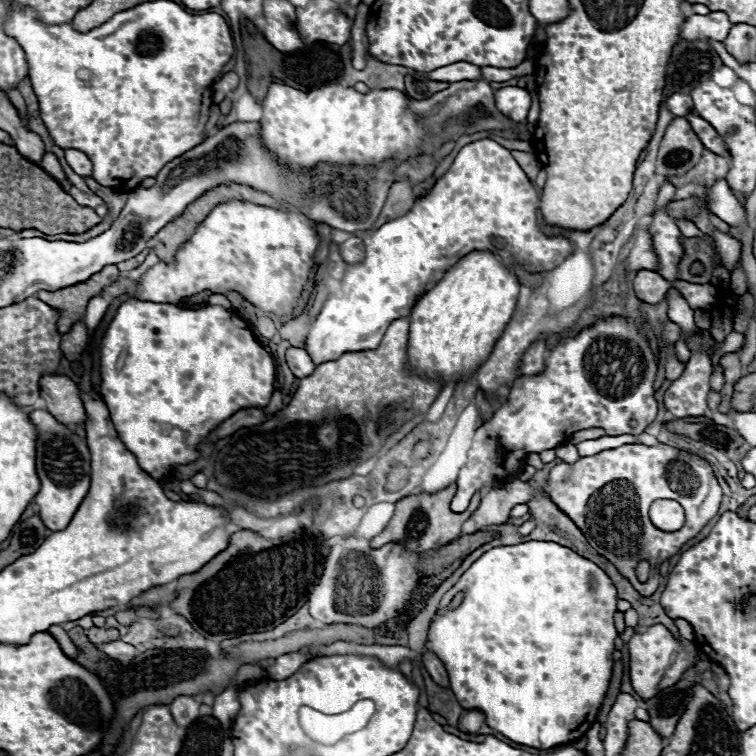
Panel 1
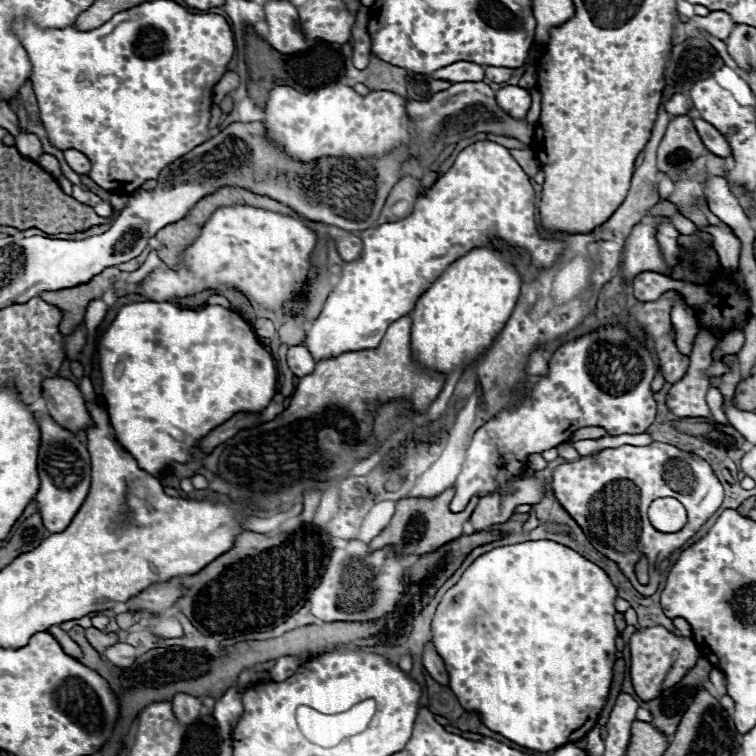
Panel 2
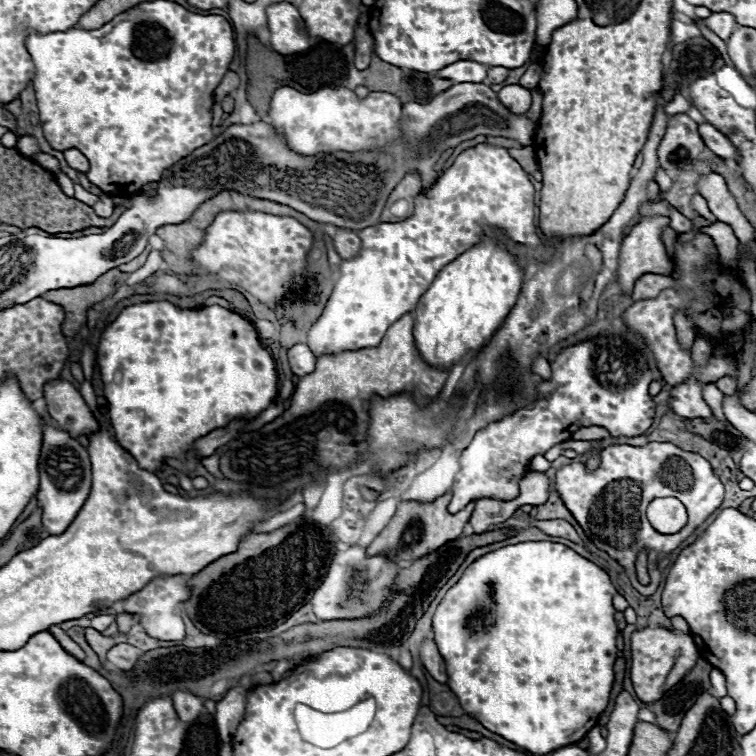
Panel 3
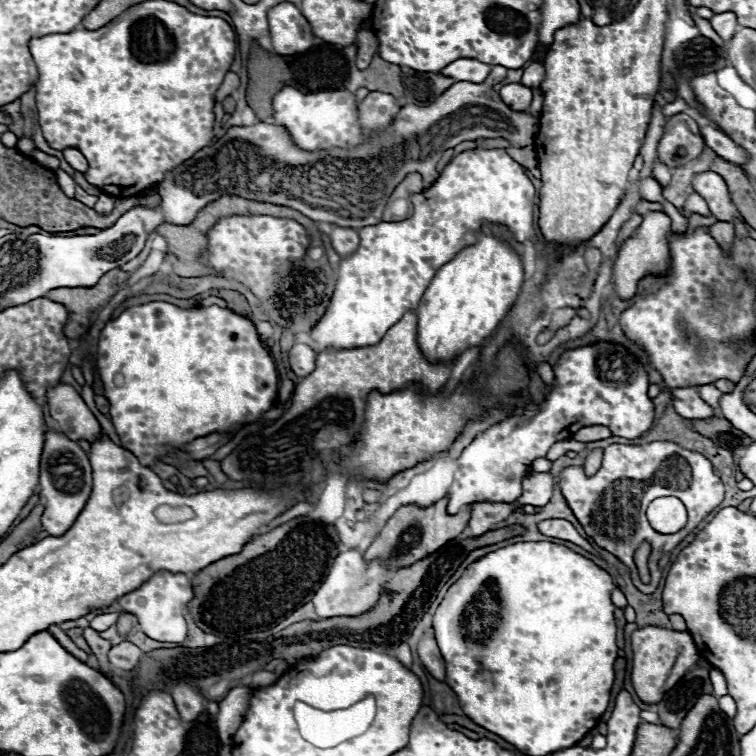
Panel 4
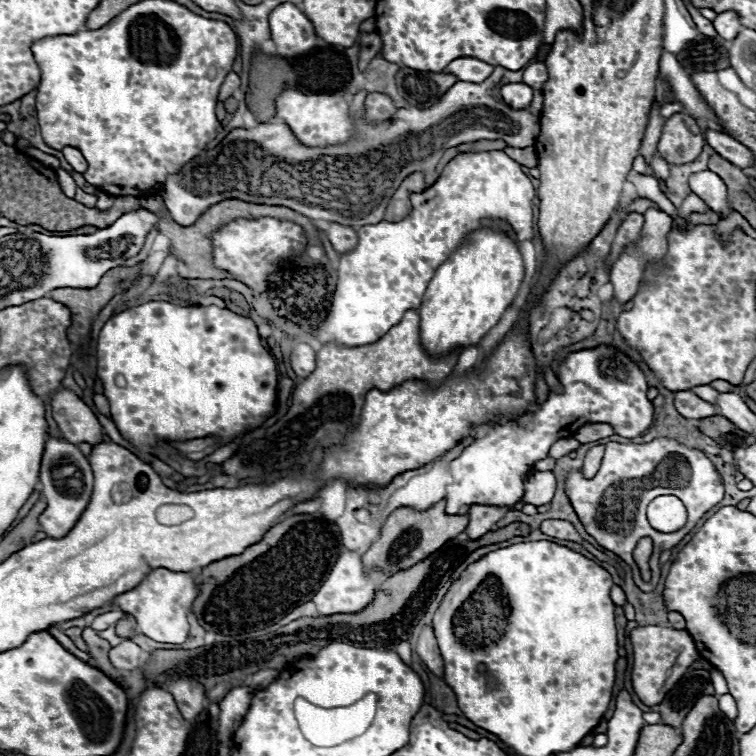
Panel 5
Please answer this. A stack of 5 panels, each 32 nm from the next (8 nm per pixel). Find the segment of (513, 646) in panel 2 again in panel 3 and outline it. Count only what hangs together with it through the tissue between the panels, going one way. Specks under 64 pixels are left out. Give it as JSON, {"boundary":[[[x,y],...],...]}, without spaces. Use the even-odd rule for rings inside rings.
{"boundary":[[[548,540],[510,544],[510,546],[492,550],[488,554],[480,556],[476,562],[472,562],[464,570],[464,574],[458,580],[458,584],[452,586],[446,592],[446,596],[444,596],[446,600],[440,602],[440,606],[438,606],[438,610],[436,610],[434,618],[432,618],[434,642],[436,642],[438,652],[442,654],[444,662],[446,662],[448,686],[458,696],[460,706],[464,708],[464,712],[470,714],[472,718],[476,718],[490,732],[496,732],[496,734],[504,736],[506,740],[510,740],[516,746],[528,750],[530,754],[548,754],[548,752],[558,750],[558,748],[562,748],[566,744],[574,744],[574,742],[582,740],[596,726],[596,722],[598,722],[596,718],[604,712],[604,708],[608,704],[612,680],[614,680],[612,666],[614,666],[614,660],[617,659],[616,637],[619,632],[614,619],[616,608],[612,606],[614,594],[616,594],[616,588],[612,586],[610,576],[600,566],[596,566],[594,562],[590,562],[584,556],[576,554],[568,546],[556,544],[556,542],[548,542]],[[472,618],[478,618],[478,622],[482,626],[478,626],[474,630],[472,624],[470,624]]]}

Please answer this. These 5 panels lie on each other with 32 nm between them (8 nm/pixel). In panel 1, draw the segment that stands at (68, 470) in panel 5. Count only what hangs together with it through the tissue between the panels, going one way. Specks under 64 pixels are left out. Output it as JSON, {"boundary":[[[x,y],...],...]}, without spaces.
{"boundary":[[[32,410],[28,418],[38,432],[36,470],[42,480],[42,488],[36,494],[34,502],[38,504],[38,514],[44,520],[46,528],[58,532],[70,524],[76,508],[80,506],[90,488],[90,450],[84,438],[80,438],[66,424],[58,422],[48,410]]]}

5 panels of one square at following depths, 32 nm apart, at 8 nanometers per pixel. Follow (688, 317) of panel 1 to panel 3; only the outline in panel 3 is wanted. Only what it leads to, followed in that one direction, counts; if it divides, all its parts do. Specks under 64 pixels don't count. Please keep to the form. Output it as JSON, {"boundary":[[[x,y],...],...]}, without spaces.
{"boundary":[[[678,310],[674,314],[674,326],[676,326],[676,334],[678,334],[680,348],[682,350],[690,350],[692,348],[692,342],[696,338],[696,328],[694,328],[692,320],[682,310]]]}

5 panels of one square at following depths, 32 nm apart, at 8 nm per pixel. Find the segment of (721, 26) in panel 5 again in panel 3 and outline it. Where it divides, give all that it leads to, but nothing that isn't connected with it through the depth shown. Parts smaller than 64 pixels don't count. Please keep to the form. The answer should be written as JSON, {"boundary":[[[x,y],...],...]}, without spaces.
{"boundary":[[[712,12],[708,18],[700,18],[700,22],[706,24],[706,28],[712,30],[722,40],[728,40],[728,36],[732,34],[732,28],[736,28],[736,20],[728,12]]]}

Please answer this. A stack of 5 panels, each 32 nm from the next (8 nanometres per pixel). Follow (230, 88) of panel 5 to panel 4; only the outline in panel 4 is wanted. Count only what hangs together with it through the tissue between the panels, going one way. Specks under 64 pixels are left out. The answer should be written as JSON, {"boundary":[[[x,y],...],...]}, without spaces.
{"boundary":[[[228,72],[228,74],[226,74],[226,78],[224,78],[224,82],[220,84],[220,88],[218,88],[218,92],[216,92],[216,100],[218,100],[218,102],[222,102],[226,96],[230,96],[230,94],[238,88],[238,84],[240,84],[238,74]]]}

